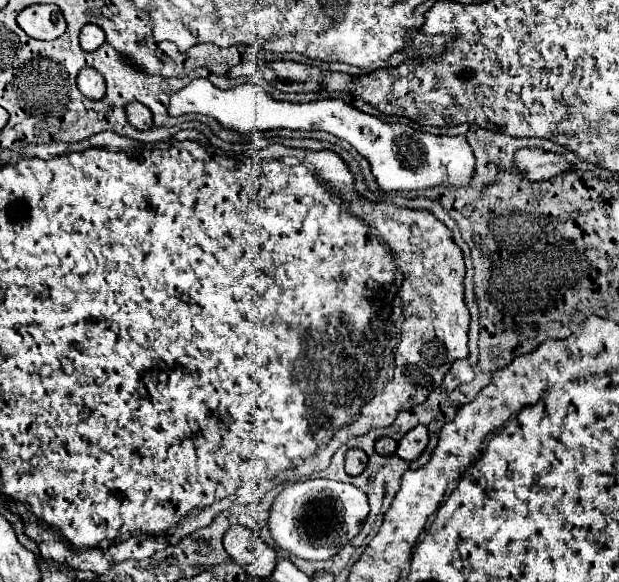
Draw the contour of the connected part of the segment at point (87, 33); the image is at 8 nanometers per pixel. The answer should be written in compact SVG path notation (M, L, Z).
M85 25L81 29L81 35L79 35L79 43L85 51L95 51L97 47L101 47L105 43L105 33L101 27L97 25Z

